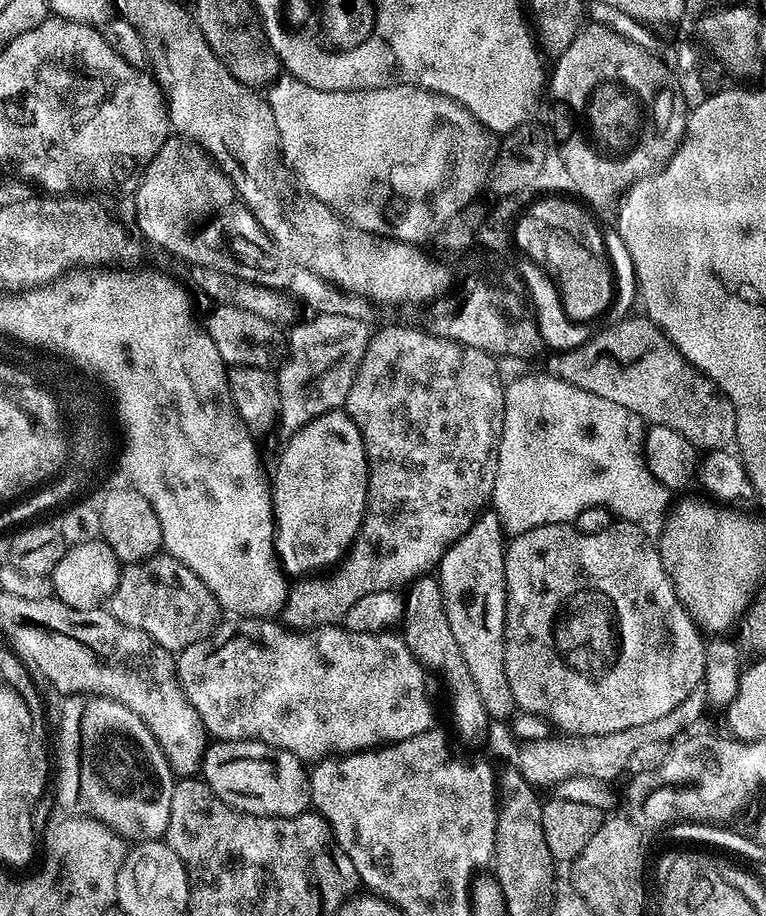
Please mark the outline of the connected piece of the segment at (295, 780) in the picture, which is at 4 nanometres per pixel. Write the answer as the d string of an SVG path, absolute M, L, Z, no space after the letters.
M216 740L209 743L204 751L202 779L210 786L210 790L222 802L240 812L249 812L255 816L301 816L309 811L312 795L308 789L310 772L305 761L299 760L281 748L272 748L257 740Z

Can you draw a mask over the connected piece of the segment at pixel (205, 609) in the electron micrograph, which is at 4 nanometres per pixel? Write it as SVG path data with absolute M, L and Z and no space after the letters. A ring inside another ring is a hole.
M167 554L124 564L118 586L108 599L106 608L114 618L118 618L118 622L134 626L134 630L142 630L142 634L150 634L158 646L173 654L186 650L186 646L194 646L194 642L202 642L222 623L220 603L214 594L210 594L206 582L202 582L190 566L182 566L178 558Z

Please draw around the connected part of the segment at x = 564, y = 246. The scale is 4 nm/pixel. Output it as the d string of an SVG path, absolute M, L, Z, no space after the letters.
M550 230L546 234L546 256L542 263L552 281L562 302L562 310L571 320L577 322L593 322L600 315L609 311L613 299L612 270L601 257L590 254L570 234L562 234L562 230Z

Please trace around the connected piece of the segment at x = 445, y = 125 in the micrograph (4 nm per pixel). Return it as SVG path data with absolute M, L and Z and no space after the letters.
M284 74L276 83L267 89L266 99L270 110L274 110L274 122L278 122L278 138L280 139L280 154L288 165L293 177L301 188L308 192L318 202L330 206L356 228L366 230L375 236L388 236L391 240L400 240L404 244L423 245L423 240L439 237L440 231L462 210L473 203L476 196L488 182L488 172L492 168L494 155L494 136L484 125L480 124L470 114L470 110L463 108L459 102L449 96L431 92L429 88L414 88L410 84L399 84L389 88L375 88L374 90L358 90L357 92L331 92L330 90L314 90L314 86L306 86L306 82L298 82L294 77Z

